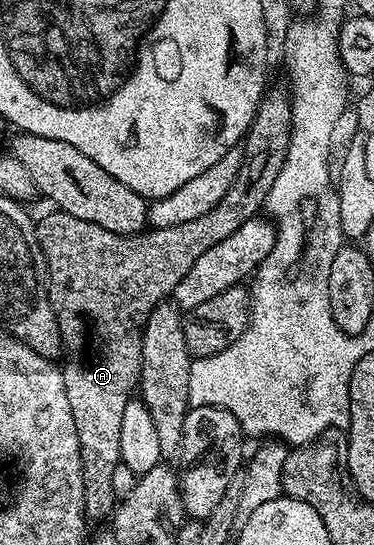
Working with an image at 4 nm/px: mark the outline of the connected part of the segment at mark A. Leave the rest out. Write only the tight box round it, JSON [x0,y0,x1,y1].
[35,87,291,520]

